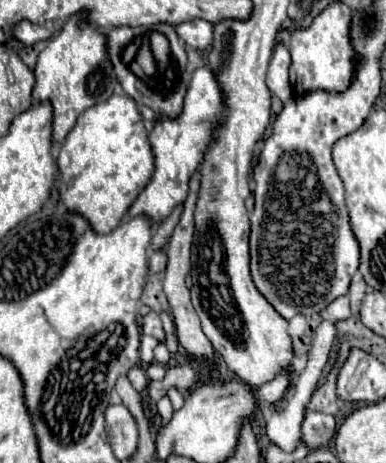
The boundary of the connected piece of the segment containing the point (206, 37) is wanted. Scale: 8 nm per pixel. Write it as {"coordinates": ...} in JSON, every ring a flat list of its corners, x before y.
{"coordinates":[[183,22,175,26,179,38,183,38,189,46,197,50,207,50,213,44,213,24,211,22]]}

